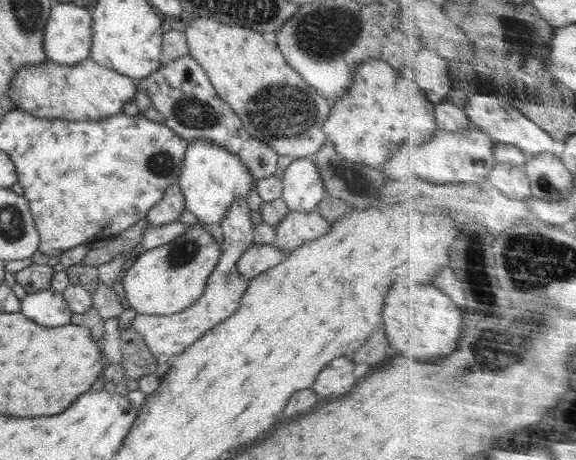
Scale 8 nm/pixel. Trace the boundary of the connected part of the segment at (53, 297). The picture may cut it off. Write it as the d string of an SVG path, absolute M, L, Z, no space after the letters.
M49 288L27 294L21 301L20 312L37 325L52 328L69 324L73 314L62 293Z

